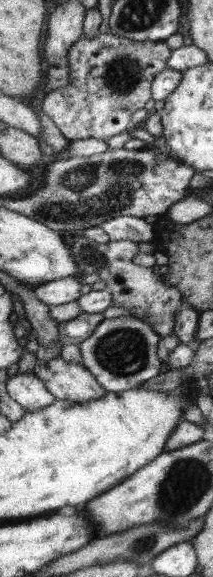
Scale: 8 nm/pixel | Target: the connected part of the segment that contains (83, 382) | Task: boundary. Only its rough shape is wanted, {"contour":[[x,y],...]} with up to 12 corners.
{"contour":[[37,359],[32,373],[73,404],[108,392],[82,363]]}

